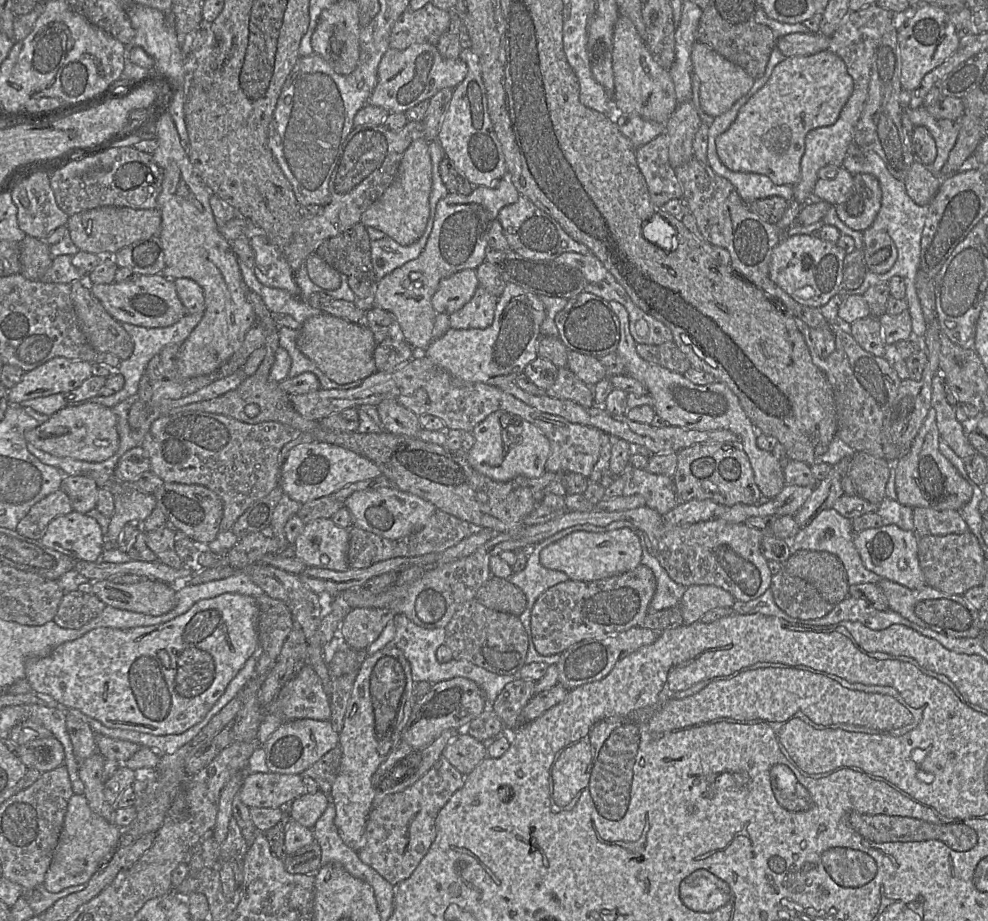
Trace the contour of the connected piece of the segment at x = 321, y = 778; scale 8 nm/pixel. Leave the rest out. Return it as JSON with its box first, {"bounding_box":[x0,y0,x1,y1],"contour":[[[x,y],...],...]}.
{"bounding_box":[299,745,342,796],"contour":[[[340,745],[334,747],[299,775],[303,778],[313,778],[318,784],[319,790],[330,796],[332,784],[338,775],[342,753]]]}

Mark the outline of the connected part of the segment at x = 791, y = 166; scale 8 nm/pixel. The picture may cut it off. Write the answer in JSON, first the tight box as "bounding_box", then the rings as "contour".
{"bounding_box":[716,50,853,186],"contour":[[[825,50],[812,55],[786,57],[775,66],[768,81],[740,109],[731,126],[716,139],[716,150],[720,161],[730,170],[736,172],[752,172],[768,176],[774,184],[793,186],[800,179],[800,163],[805,151],[807,134],[816,128],[834,124],[853,91],[853,80],[843,60],[835,53]]]}

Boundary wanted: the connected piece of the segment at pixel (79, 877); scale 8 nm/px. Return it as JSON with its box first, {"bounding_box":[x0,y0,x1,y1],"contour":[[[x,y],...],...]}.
{"bounding_box":[44,794,122,893],"contour":[[[74,794],[68,803],[58,844],[44,879],[44,887],[52,893],[87,884],[101,865],[102,858],[119,842],[122,829],[107,821],[89,806],[85,795]]]}

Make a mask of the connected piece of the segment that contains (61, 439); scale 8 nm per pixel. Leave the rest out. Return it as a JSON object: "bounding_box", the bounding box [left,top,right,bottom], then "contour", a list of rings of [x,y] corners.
{"bounding_box":[24,401,120,462],"contour":[[[93,401],[68,404],[49,419],[24,434],[26,442],[56,457],[86,462],[103,462],[113,456],[120,444],[117,417],[111,408]]]}

